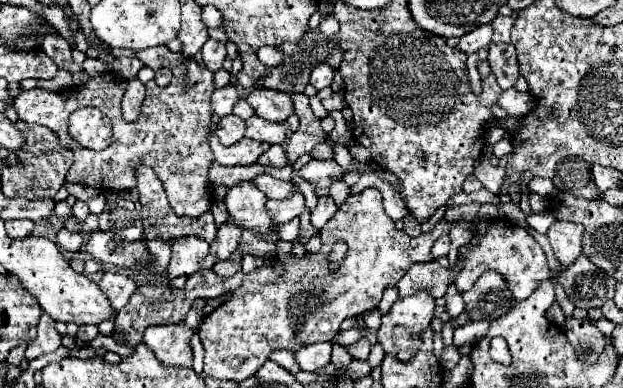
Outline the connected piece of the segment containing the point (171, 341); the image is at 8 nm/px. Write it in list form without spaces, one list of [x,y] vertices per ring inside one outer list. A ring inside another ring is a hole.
[[[185,322],[169,326],[151,326],[145,330],[143,342],[155,352],[157,360],[173,366],[193,366],[193,352],[189,342],[193,330]]]

